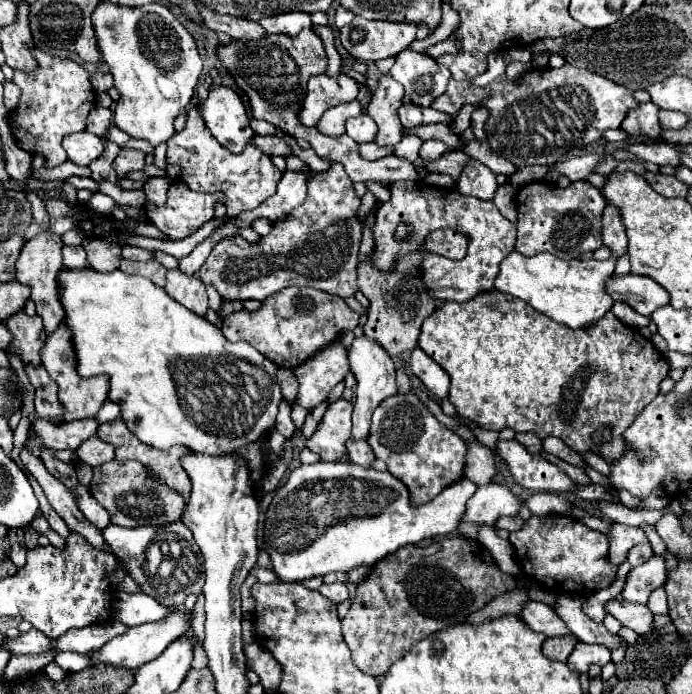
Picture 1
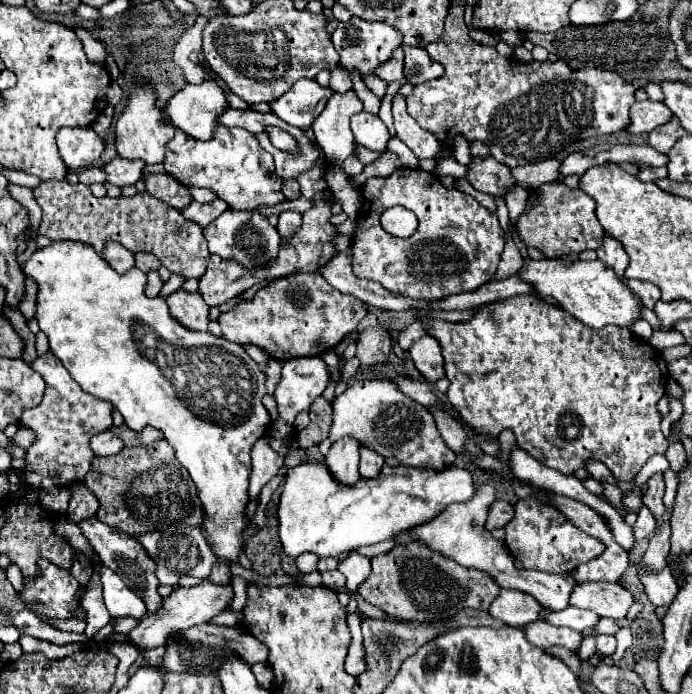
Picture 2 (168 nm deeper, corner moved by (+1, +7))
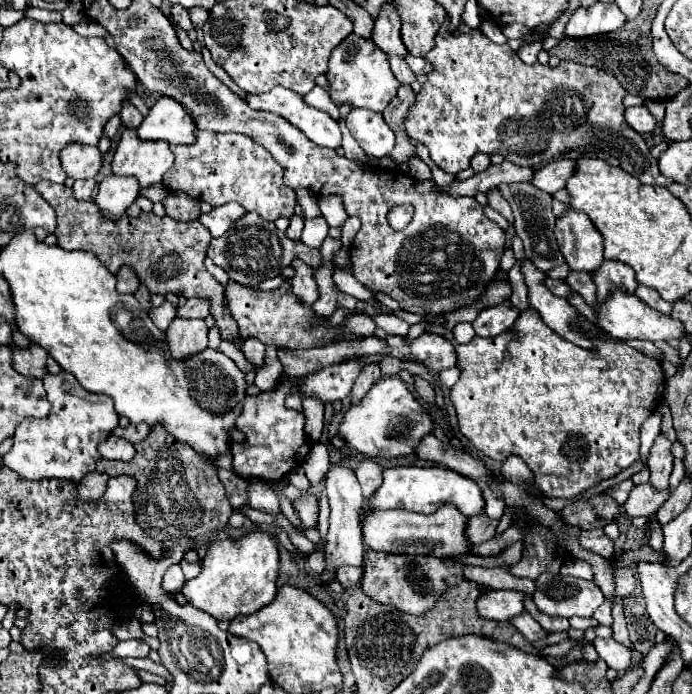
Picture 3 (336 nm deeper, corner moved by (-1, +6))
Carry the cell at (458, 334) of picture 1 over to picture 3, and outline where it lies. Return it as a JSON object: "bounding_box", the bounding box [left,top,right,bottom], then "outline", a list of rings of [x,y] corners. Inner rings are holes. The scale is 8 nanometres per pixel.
{"bounding_box":[441,307,665,499],"outline":[[[531,307],[525,309],[525,311],[521,311],[521,315],[513,323],[513,327],[507,329],[505,333],[497,335],[497,337],[473,337],[469,343],[457,343],[455,337],[453,337],[453,333],[449,329],[441,329],[441,335],[447,337],[453,343],[455,353],[457,353],[457,367],[461,369],[459,381],[451,387],[451,401],[453,401],[455,411],[457,411],[461,433],[481,453],[485,453],[487,457],[491,457],[495,461],[505,461],[505,457],[509,453],[519,455],[527,463],[527,467],[533,471],[533,481],[537,483],[537,487],[547,497],[563,497],[563,499],[577,497],[581,491],[593,487],[595,483],[619,475],[623,469],[627,469],[633,461],[639,459],[639,429],[641,429],[643,421],[653,415],[653,411],[657,409],[659,401],[665,395],[665,373],[663,373],[663,367],[661,367],[661,361],[647,357],[645,353],[629,347],[627,343],[613,343],[611,341],[611,349],[609,351],[603,351],[603,341],[597,341],[593,349],[577,347],[571,341],[559,337],[553,329],[549,329],[543,323],[539,311],[535,311]]]}

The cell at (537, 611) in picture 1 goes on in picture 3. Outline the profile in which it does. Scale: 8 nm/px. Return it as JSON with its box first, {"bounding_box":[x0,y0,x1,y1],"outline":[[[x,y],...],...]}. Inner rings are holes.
{"bounding_box":[477,591,525,621],"outline":[[[489,591],[489,597],[477,599],[477,611],[485,619],[509,621],[525,611],[525,595],[519,591]]]}

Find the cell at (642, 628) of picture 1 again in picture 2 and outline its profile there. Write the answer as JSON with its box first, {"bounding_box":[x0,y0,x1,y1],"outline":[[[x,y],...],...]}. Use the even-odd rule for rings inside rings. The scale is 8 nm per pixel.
{"bounding_box":[569,582,633,620],"outline":[[[579,582],[569,600],[569,606],[587,608],[613,620],[623,620],[631,604],[633,594],[617,582]]]}

